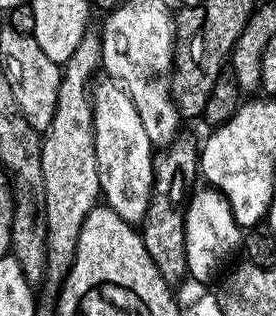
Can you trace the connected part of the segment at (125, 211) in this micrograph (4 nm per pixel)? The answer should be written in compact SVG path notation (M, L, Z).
M110 77L101 79L90 88L99 190L106 206L111 207L113 213L117 213L117 217L121 217L126 223L139 225L142 224L147 212L147 202L151 200L153 145L149 141L149 136L145 134L145 125L141 125L141 117L138 115L137 109L133 109L133 101L123 92L123 88Z

